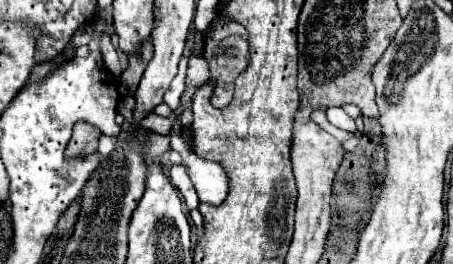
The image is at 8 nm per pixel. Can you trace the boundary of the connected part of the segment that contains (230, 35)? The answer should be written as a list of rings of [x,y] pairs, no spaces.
[[[217,16],[211,26],[209,32],[205,36],[205,44],[203,44],[203,58],[209,64],[209,80],[215,84],[215,90],[211,94],[211,104],[215,108],[225,108],[231,100],[233,100],[233,92],[235,92],[235,80],[247,70],[249,66],[249,42],[247,42],[249,34],[243,28],[243,24],[239,26],[237,20],[231,18],[221,18]]]

